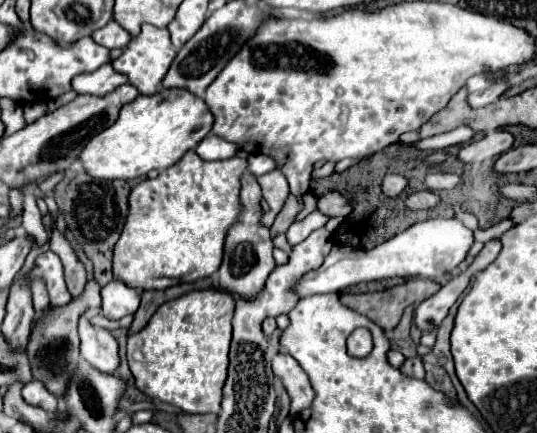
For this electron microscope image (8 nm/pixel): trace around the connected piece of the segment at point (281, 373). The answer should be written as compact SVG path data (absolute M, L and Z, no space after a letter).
M278 352L272 358L272 370L280 378L280 382L284 384L284 388L292 400L290 414L296 416L302 410L306 410L314 400L314 388L310 386L310 380L308 380L306 372L300 368L300 364L290 354Z

